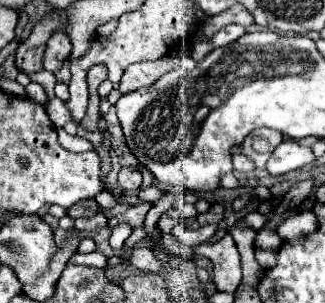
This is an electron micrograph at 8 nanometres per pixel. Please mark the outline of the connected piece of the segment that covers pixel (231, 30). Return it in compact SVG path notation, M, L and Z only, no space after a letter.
M227 25L211 37L211 43L213 43L213 47L223 47L223 45L237 41L243 33L245 33L245 27L241 27L241 25Z

